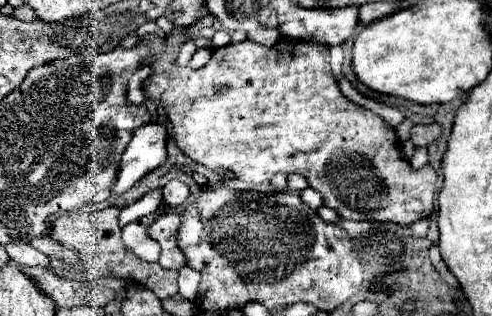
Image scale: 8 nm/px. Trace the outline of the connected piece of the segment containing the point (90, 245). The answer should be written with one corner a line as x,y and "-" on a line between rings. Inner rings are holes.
106,207
100,211
78,211
78,213
64,213
58,215
56,219
50,221
50,237
68,251
74,251
78,255
78,265
68,265
58,257
48,257
50,265
60,271
84,271
94,277
116,277
116,279
126,279
140,283
154,291
158,299
166,299
178,293
178,281
176,281
176,271
162,269
158,263
144,263
136,255
132,255
128,249
124,249
120,241
120,225
118,225
118,215
120,207

